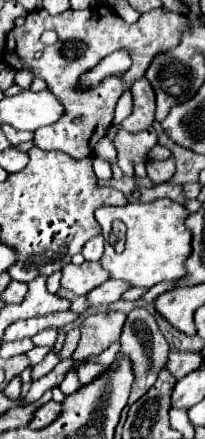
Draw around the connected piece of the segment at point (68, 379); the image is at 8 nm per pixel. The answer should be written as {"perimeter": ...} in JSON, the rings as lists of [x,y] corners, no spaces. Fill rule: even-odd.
{"perimeter":[[[81,360],[75,362],[75,366],[69,370],[68,374],[59,386],[66,396],[73,394],[73,392],[76,392],[82,386],[77,377],[77,366],[79,366],[79,364],[83,364],[83,362],[81,362]]]}

